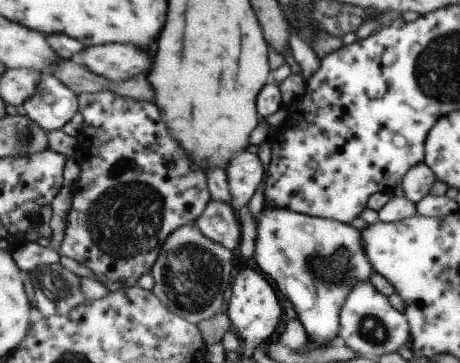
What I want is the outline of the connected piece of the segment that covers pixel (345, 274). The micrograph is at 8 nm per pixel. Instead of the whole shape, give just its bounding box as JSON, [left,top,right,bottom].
[250,205,373,347]

